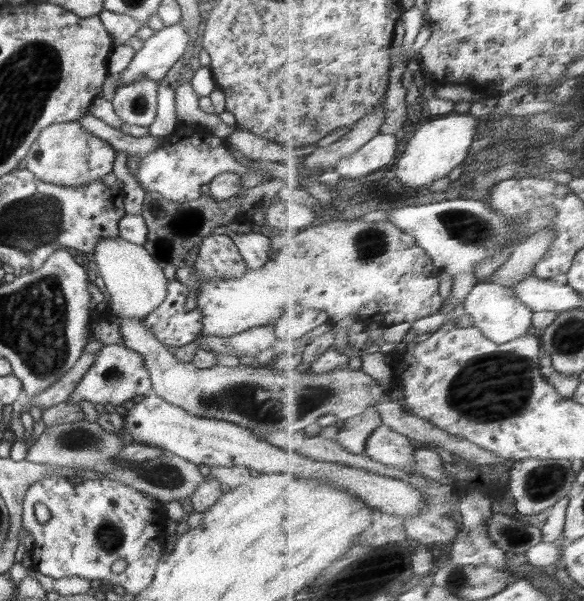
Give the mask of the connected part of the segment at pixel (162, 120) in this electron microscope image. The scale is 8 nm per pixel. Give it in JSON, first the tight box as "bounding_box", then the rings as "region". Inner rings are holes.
{"bounding_box":[148,77,178,137],"region":[[[170,77],[157,82],[156,89],[157,113],[154,123],[148,127],[148,131],[152,137],[170,137],[178,126],[175,89]]]}

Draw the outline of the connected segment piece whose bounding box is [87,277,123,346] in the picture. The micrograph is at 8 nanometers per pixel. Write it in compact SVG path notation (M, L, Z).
M93 277L88 283L90 293L89 323L87 326L87 343L94 338L100 340L104 346L113 344L123 344L121 335L120 319L110 314L104 294L95 285Z

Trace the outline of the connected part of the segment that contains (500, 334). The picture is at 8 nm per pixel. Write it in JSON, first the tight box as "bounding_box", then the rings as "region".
{"bounding_box":[466,281,535,344],"region":[[[492,281],[480,282],[467,298],[466,312],[473,318],[476,326],[497,344],[504,344],[535,331],[533,318],[535,310],[517,297],[513,288]]]}

